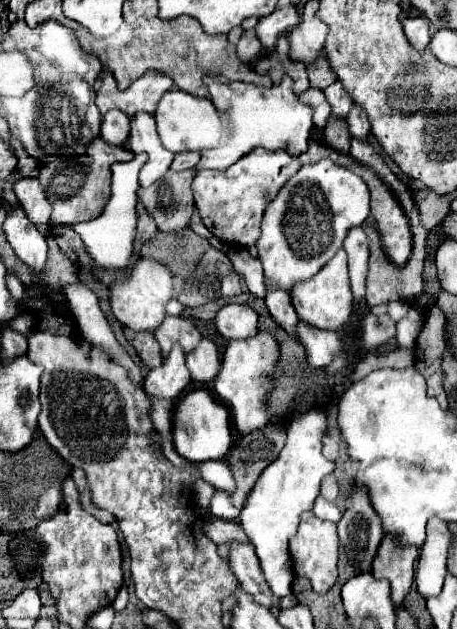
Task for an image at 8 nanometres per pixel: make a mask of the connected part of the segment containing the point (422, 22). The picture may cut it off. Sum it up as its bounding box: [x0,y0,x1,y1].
[403,17,431,51]

